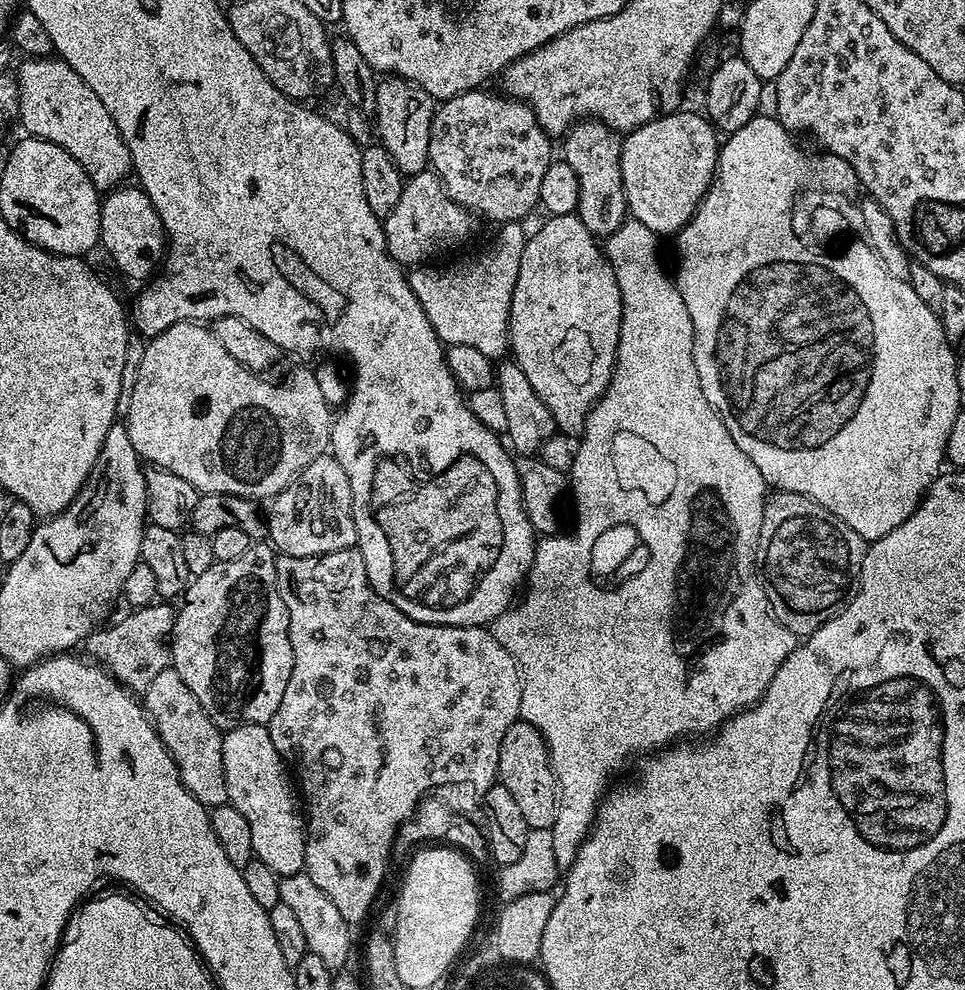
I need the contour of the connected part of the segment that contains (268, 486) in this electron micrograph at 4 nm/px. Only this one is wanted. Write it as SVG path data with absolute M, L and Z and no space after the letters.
M191 320L171 324L166 330L162 330L162 334L151 337L145 344L148 345L145 346L144 353L138 356L134 394L130 398L130 406L126 409L130 442L134 442L134 450L140 455L140 459L145 465L170 470L170 474L178 474L178 478L186 478L186 482L190 482L190 486L194 486L196 491L201 494L225 492L235 496L245 496L247 500L263 502L264 499L267 501L269 498L275 498L312 459L325 455L330 444L334 416L327 400L323 398L322 392L318 388L316 373L311 367L309 369L294 369L288 376L288 384L275 384L272 380L263 380L265 377L261 373L242 366L237 360L230 358L230 354L226 354L222 342L218 342L218 338L214 338L211 327Z

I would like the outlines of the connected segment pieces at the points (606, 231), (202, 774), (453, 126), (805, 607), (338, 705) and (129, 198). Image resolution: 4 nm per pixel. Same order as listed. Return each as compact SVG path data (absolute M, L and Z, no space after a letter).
M599 122L573 124L562 137L562 158L578 178L578 206L575 215L580 217L586 230L597 238L607 238L620 229L626 219L628 203L620 177L621 137Z
M169 666L158 674L158 678L154 678L154 682L150 682L142 694L142 703L156 725L156 733L162 738L170 758L174 758L186 790L190 790L190 794L194 794L194 798L198 798L198 802L209 810L228 803L226 774L222 770L224 737L206 710L202 710L202 702L190 694L190 686L186 686L186 682L182 682L182 678L178 678Z
M488 90L458 94L443 101L432 113L428 162L431 171L439 176L440 183L444 185L444 193L454 203L460 204L473 214L481 212L486 219L496 220L497 225L520 222L525 219L523 216L531 214L532 207L535 209L540 203L538 189L554 159L553 141L542 130L527 102L484 91Z
M776 490L764 501L759 551L762 555L758 564L759 567L760 564L764 567L762 583L772 615L779 624L786 626L786 630L790 630L793 636L807 638L830 618L837 616L857 591L866 541L857 532L850 530L850 526L846 526L842 518L830 514L830 510L826 510L818 502L802 494Z
M359 547L334 550L321 556L277 555L276 585L278 594L282 594L282 602L286 606L294 666L290 670L290 682L286 682L286 694L282 694L282 706L274 710L274 718L268 720L266 727L270 734L270 742L274 742L274 750L278 750L285 765L294 773L294 780L298 785L303 807L306 809L304 871L308 873L314 886L318 886L318 890L322 890L322 894L326 894L326 898L334 902L338 914L342 914L344 921L350 926L356 926L359 920L367 918L368 911L371 910L372 903L380 892L380 883L384 880L384 867L390 864L396 831L402 826L402 822L406 822L410 814L416 811L422 800L420 795L423 792L431 793L441 781L446 780L468 780L475 784L476 788L486 790L490 790L490 786L497 783L496 771L502 738L520 715L522 702L520 671L512 655L493 638L487 627L459 628L453 624L423 624L402 614L398 606L394 606L382 594L375 592L368 583L366 566Z
M117 186L111 189L100 201L100 244L108 251L109 258L116 263L116 268L122 275L144 282L157 271L158 261L166 251L164 227L144 189L139 186L124 187L128 186Z

